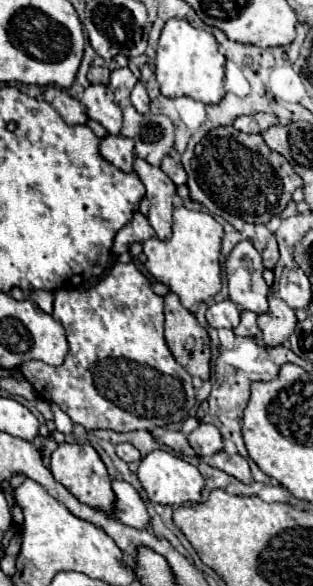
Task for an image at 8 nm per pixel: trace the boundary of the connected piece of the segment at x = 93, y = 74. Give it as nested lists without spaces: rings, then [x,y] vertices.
[[[94,67],[89,71],[87,78],[91,84],[108,85],[110,71],[108,71],[108,67]]]

